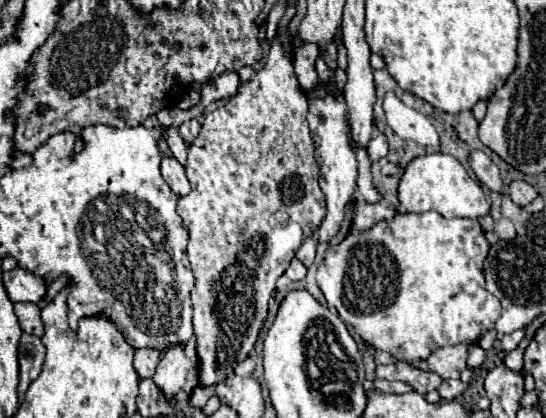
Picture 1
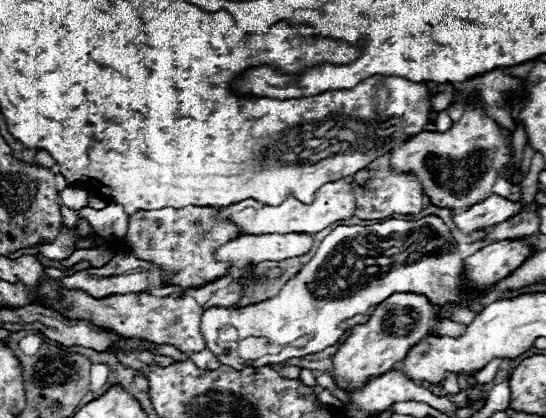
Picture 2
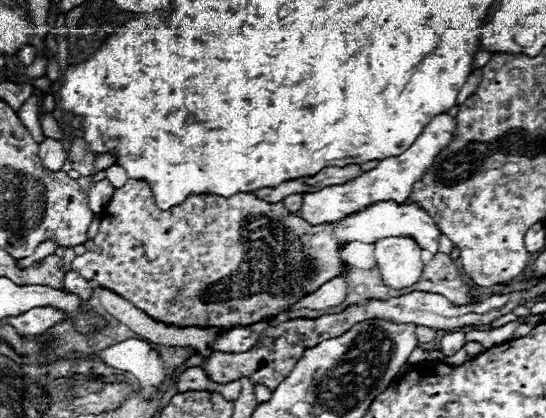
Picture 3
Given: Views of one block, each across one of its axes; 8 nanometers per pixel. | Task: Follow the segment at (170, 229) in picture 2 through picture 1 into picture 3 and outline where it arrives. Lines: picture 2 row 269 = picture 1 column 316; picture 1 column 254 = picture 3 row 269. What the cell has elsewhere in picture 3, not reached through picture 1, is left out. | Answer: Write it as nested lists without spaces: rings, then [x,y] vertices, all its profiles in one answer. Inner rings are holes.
[[[128,180],[122,188],[118,188],[110,200],[110,204],[106,206],[106,214],[100,222],[98,234],[94,236],[94,244],[102,248],[100,254],[96,252],[86,252],[82,256],[76,256],[72,262],[72,268],[86,280],[94,280],[98,282],[102,288],[112,290],[114,294],[122,296],[124,300],[132,302],[138,310],[146,312],[148,316],[152,316],[158,322],[164,322],[168,326],[248,326],[248,324],[256,324],[260,320],[264,320],[266,316],[272,316],[276,312],[280,312],[282,308],[288,308],[292,304],[296,304],[304,294],[310,294],[314,290],[318,290],[324,282],[328,282],[334,276],[342,274],[342,260],[336,256],[338,252],[338,242],[332,236],[332,224],[324,224],[324,226],[308,226],[308,222],[304,222],[300,216],[288,214],[286,208],[278,202],[278,204],[268,204],[268,202],[260,202],[256,198],[256,194],[234,194],[232,198],[216,198],[214,194],[204,194],[204,196],[192,196],[186,198],[180,206],[172,206],[168,210],[160,210],[154,204],[152,198],[152,190],[144,180]],[[258,240],[264,240],[266,246],[258,246]]]

